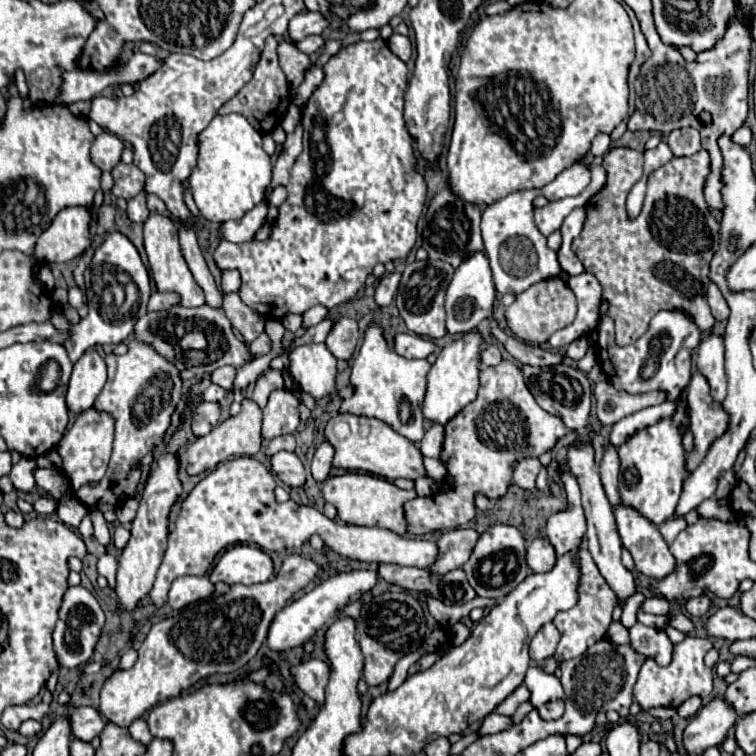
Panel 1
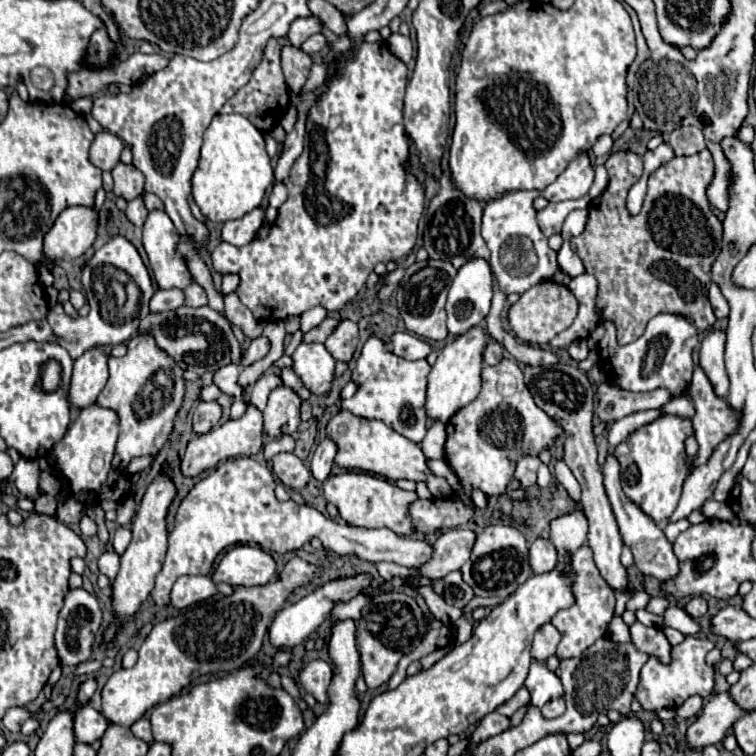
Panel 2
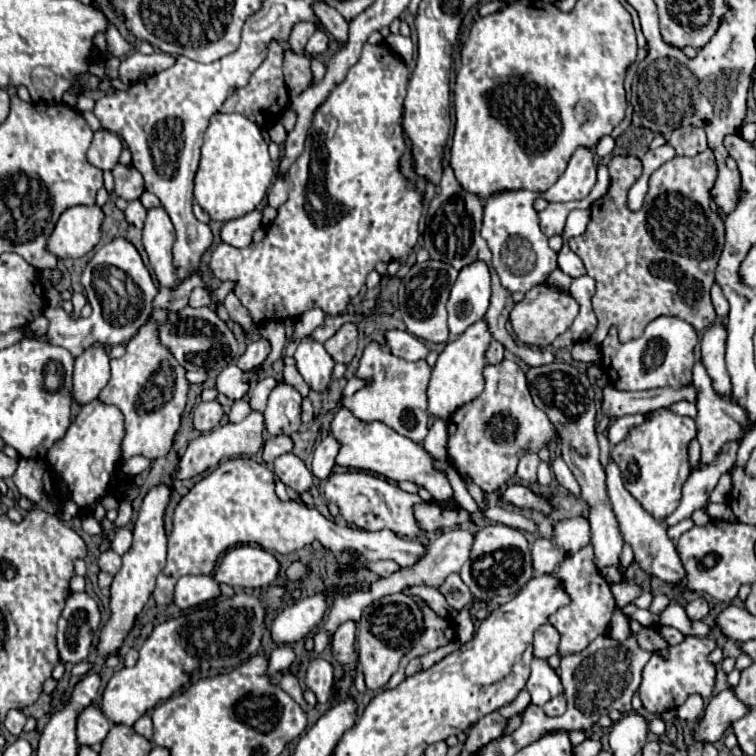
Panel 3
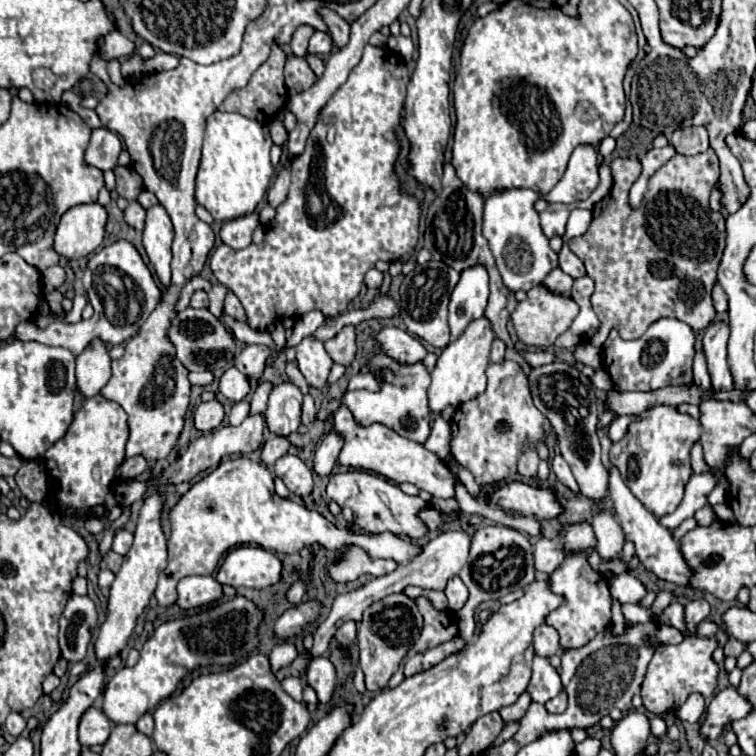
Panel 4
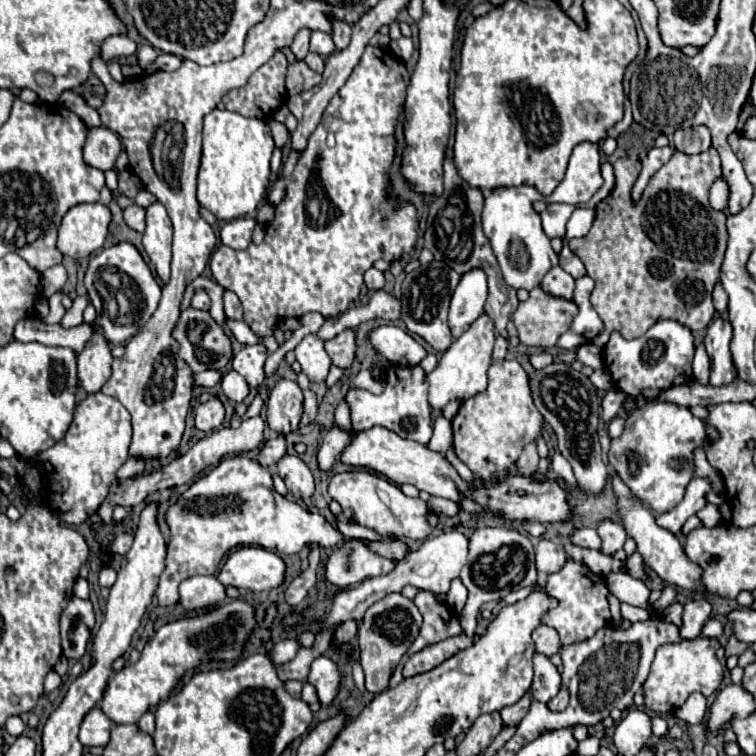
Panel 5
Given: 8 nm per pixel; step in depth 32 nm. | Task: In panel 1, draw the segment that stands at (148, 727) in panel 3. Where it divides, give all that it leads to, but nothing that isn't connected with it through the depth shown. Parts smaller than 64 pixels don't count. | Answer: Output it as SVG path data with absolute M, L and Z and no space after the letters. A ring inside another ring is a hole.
M140 718L140 720L134 720L132 724L130 724L130 734L132 734L132 738L134 740L138 740L138 742L142 742L142 744L150 744L152 742L152 734L150 734L150 730L148 730L148 722L144 720L144 718Z

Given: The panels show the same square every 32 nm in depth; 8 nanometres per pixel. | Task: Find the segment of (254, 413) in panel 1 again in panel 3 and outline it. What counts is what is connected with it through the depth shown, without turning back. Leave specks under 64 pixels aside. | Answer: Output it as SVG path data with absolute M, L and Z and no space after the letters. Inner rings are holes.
M250 412L240 424L226 424L226 426L218 426L202 436L198 436L196 440L192 440L188 444L186 454L180 458L180 462L174 468L172 478L174 480L188 480L194 478L196 474L202 474L208 468L216 468L216 464L222 458L230 458L230 456L250 456L256 454L264 442L262 438L264 432L264 416L260 412Z

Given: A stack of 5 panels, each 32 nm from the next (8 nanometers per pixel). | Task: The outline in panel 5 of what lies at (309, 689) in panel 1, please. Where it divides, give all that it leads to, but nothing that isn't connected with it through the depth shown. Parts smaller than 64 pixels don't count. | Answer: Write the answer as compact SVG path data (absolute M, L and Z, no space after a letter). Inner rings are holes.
M328 656L316 658L312 662L312 666L310 666L308 682L316 686L318 698L320 698L320 702L324 706L332 704L334 698L338 696L338 690L340 690L340 672L338 672L338 666Z

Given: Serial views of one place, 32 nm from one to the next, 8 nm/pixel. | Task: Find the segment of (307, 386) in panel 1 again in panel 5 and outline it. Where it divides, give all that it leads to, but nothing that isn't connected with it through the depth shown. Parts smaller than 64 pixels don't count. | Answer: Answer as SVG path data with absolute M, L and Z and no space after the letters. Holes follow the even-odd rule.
M316 334L304 336L304 340L294 348L296 360L302 366L302 372L312 382L324 382L330 370L330 358L324 350L324 340L320 340Z

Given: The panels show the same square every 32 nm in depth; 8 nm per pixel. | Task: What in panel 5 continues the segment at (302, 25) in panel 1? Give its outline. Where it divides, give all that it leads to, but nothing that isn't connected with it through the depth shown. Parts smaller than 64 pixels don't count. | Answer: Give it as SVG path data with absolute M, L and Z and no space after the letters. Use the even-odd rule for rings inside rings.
M308 30L296 34L296 40L292 42L292 48L290 48L292 54L296 56L296 60L304 60L304 56L308 54L308 38L310 38Z

